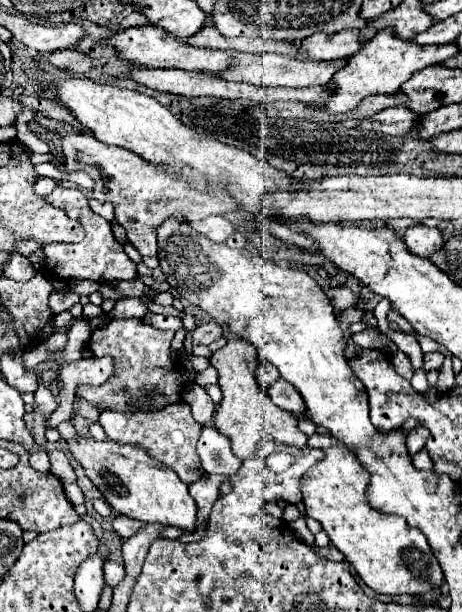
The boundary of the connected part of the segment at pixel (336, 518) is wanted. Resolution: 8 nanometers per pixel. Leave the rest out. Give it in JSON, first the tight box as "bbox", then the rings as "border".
{"bbox":[302,441,444,595],"border":[[[332,441],[332,443],[324,443],[318,447],[324,449],[326,457],[316,463],[316,467],[312,467],[312,471],[308,471],[308,479],[304,479],[304,487],[302,487],[302,501],[306,505],[306,515],[316,519],[322,529],[326,531],[330,543],[344,553],[346,561],[356,569],[356,573],[360,575],[360,579],[374,589],[376,593],[384,593],[384,595],[420,595],[420,593],[428,593],[432,589],[438,589],[444,585],[444,575],[442,569],[434,557],[434,553],[430,551],[428,539],[424,541],[424,535],[418,529],[412,529],[406,519],[400,519],[398,515],[386,515],[380,513],[376,509],[370,507],[370,503],[366,501],[366,471],[360,465],[360,461],[356,459],[356,455],[340,441]]]}

